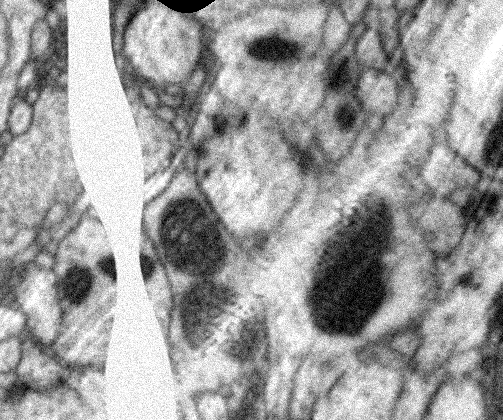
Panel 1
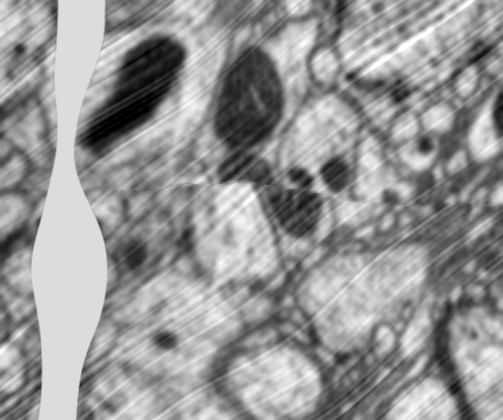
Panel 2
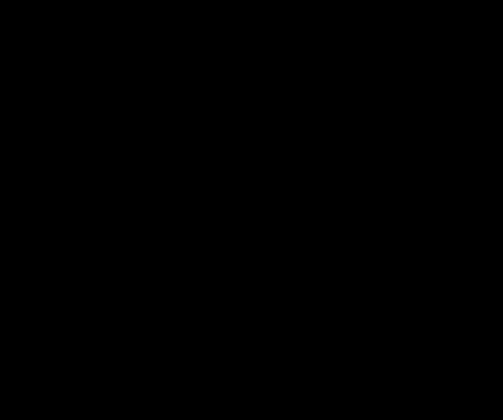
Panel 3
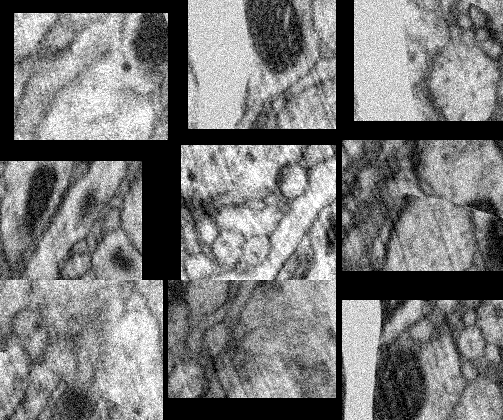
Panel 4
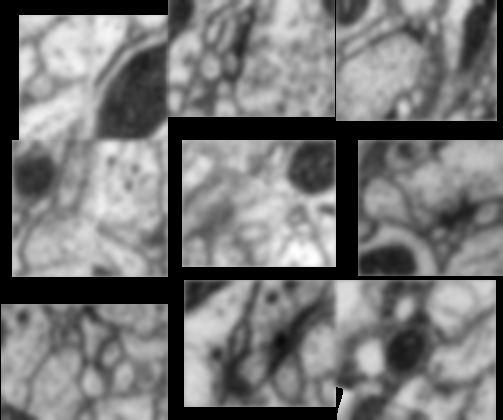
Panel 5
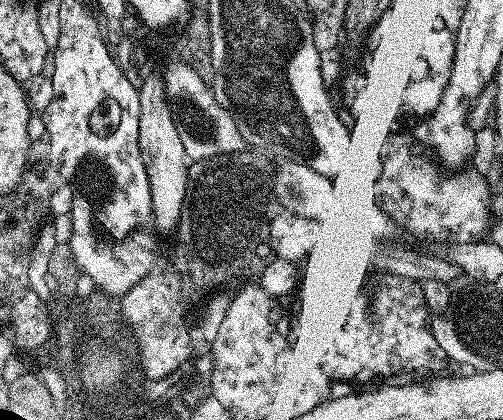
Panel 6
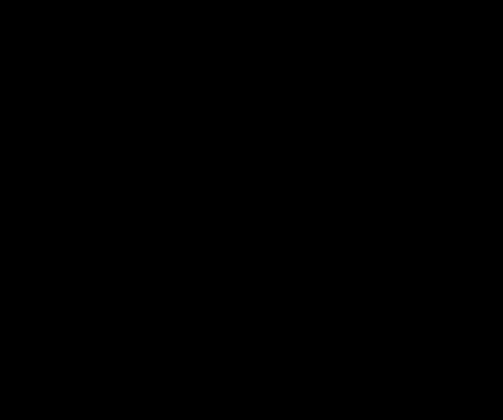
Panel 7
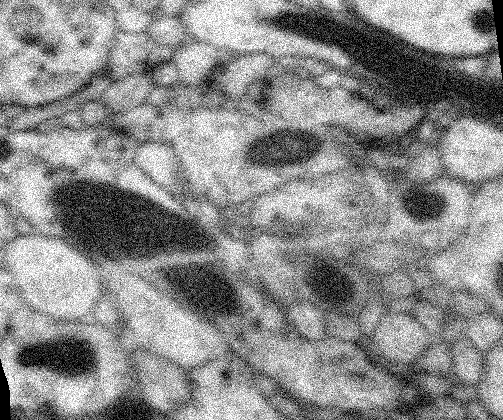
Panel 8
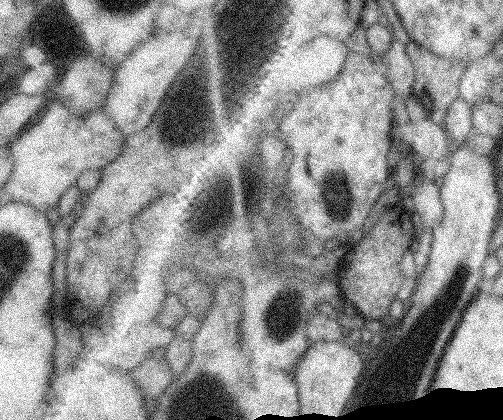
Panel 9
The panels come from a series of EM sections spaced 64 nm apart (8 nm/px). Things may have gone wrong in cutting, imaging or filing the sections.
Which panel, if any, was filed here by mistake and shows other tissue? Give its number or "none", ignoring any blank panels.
6

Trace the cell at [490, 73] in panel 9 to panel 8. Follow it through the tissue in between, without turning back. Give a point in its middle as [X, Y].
[127, 17]

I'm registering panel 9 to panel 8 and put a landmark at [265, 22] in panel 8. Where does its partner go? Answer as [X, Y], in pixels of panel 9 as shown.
[466, 208]

